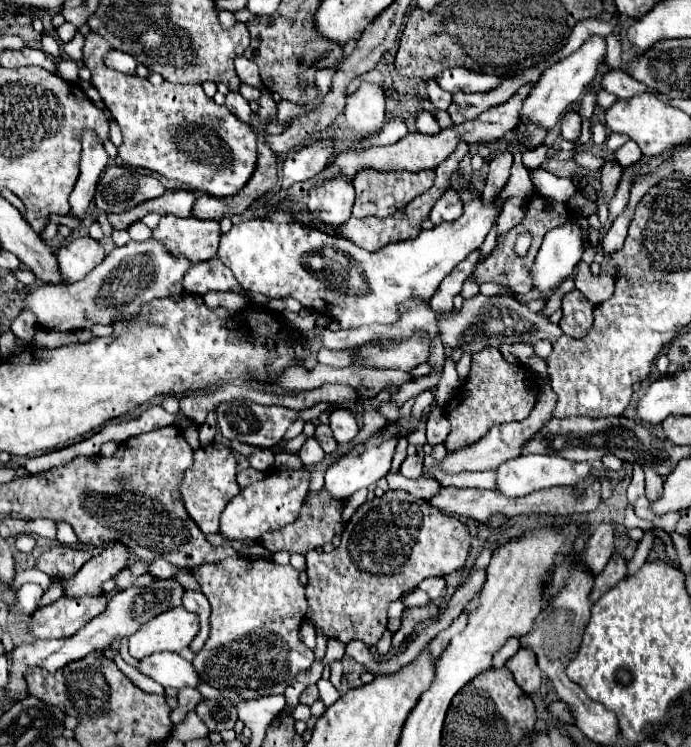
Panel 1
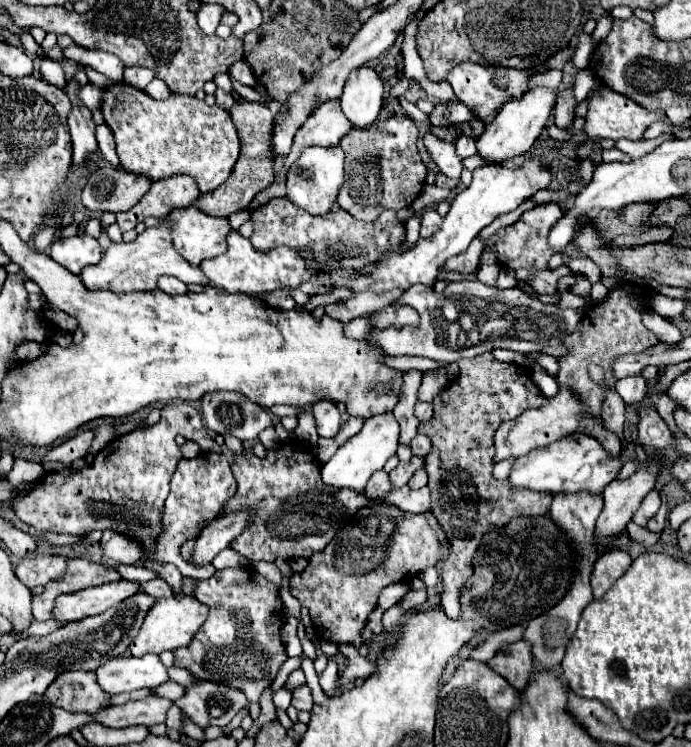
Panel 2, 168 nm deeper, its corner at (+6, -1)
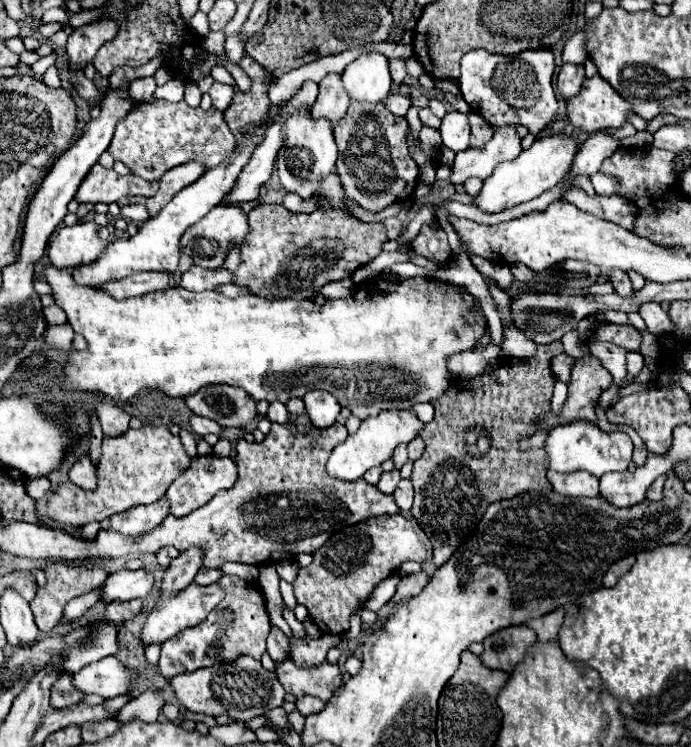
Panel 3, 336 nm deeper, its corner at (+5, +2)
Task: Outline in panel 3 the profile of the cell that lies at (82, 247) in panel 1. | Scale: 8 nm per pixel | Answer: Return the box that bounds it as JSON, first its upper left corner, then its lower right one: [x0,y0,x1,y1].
[48,221,108,269]

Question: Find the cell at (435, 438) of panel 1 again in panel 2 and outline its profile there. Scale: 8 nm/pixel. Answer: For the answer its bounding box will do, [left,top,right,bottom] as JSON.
[409,434,431,456]

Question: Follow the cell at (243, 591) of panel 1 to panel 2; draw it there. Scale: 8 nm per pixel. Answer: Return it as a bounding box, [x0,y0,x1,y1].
[175,568,289,702]

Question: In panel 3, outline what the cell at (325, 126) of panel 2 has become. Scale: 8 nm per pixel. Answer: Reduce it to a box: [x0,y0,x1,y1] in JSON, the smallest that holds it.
[312,73,350,123]

